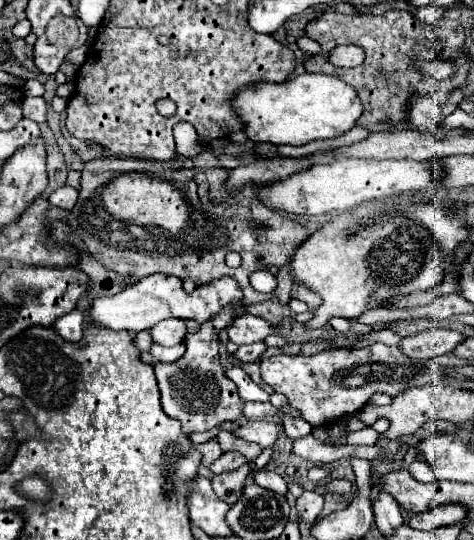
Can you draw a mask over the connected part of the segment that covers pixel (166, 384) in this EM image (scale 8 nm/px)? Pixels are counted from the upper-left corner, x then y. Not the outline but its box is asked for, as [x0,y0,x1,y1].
[155,306,243,434]

